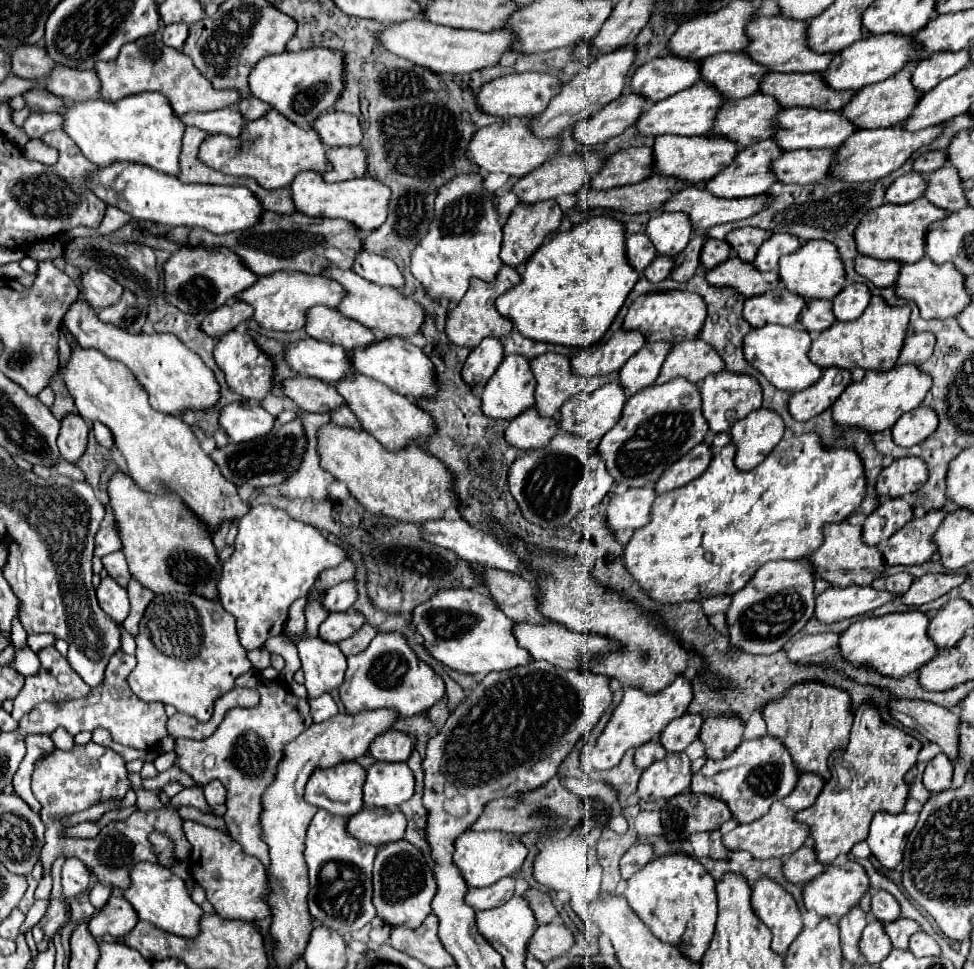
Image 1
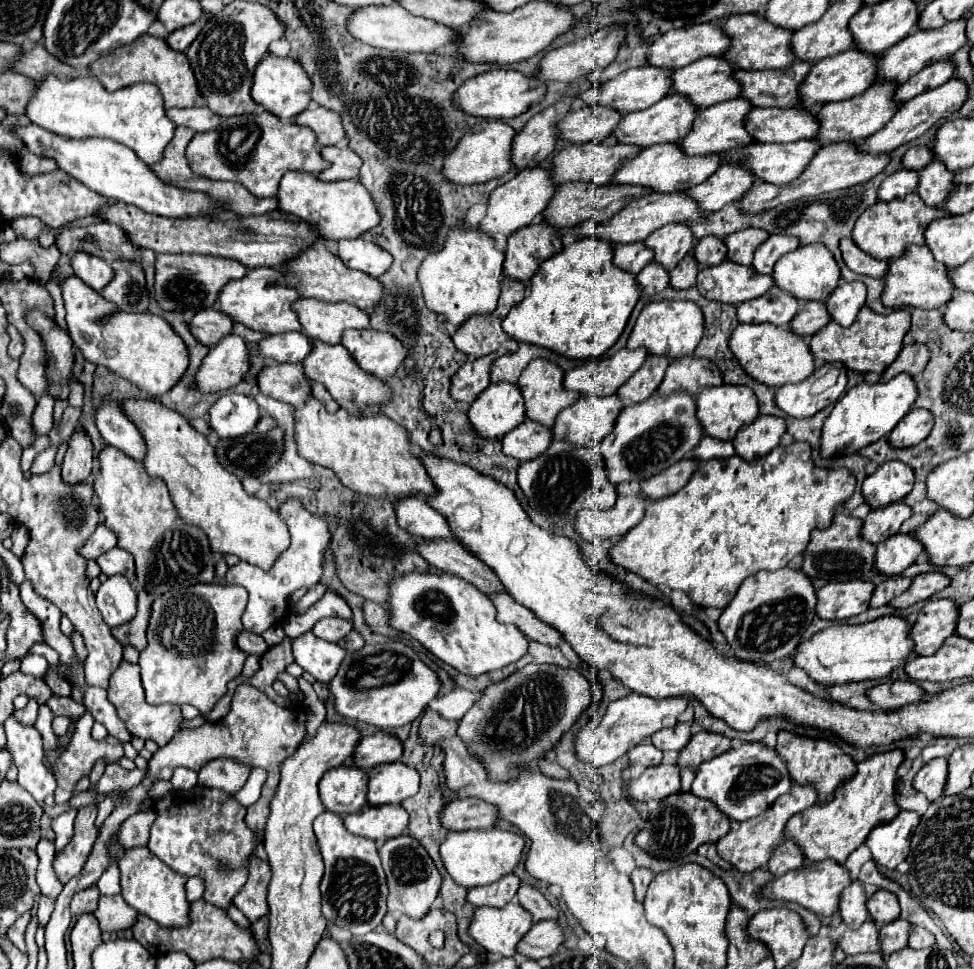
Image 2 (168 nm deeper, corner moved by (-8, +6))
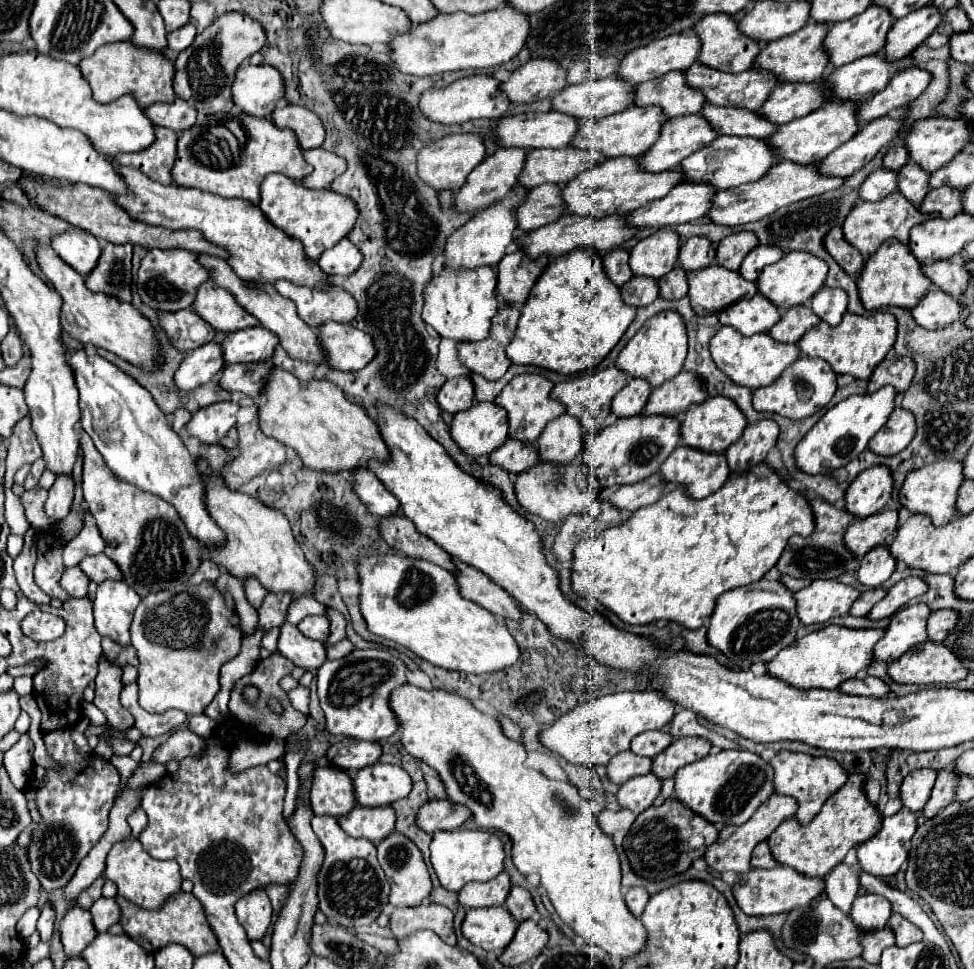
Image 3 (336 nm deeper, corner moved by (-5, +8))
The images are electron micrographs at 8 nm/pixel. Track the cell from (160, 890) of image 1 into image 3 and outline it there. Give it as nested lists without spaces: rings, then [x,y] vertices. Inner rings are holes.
[[[135,838],[121,840],[111,848],[111,852],[107,854],[105,878],[109,878],[111,882],[117,884],[119,896],[123,896],[129,902],[133,902],[141,908],[147,908],[147,910],[155,910],[157,906],[161,906],[165,902],[165,898],[169,898],[181,890],[181,874],[179,874],[177,862],[151,858],[143,850],[141,842],[137,842]]]

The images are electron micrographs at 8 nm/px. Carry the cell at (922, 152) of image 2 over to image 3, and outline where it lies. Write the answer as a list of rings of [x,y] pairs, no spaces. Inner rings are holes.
[[[889,146],[889,150],[883,156],[883,168],[887,170],[901,170],[901,166],[905,166],[909,162],[909,154],[903,146]]]

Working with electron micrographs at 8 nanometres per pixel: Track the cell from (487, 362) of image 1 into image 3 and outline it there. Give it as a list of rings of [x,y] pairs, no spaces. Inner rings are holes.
[[[459,376],[447,380],[437,394],[437,404],[441,410],[449,414],[457,414],[467,410],[473,404],[473,384],[469,376]]]

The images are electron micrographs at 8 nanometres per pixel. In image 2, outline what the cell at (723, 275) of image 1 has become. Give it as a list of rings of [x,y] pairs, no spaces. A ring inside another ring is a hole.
[[[724,260],[718,266],[706,266],[698,274],[698,290],[710,300],[726,304],[740,304],[758,298],[766,294],[772,286],[772,276],[760,276],[754,272],[752,266],[732,264],[730,260]],[[706,278],[714,280],[712,288],[704,288]]]

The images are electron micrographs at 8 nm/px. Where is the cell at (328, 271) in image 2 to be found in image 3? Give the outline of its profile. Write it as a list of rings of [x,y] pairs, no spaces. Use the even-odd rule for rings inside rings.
[[[113,156],[107,158],[127,184],[127,194],[115,194],[113,200],[125,212],[129,212],[131,218],[171,230],[199,230],[207,242],[229,252],[227,264],[235,270],[237,276],[245,280],[273,284],[275,280],[285,278],[299,286],[323,286],[325,282],[331,282],[329,276],[325,276],[323,270],[305,256],[301,242],[295,242],[281,230],[273,228],[257,206],[251,206],[249,202],[235,198],[229,200],[205,194],[193,188],[179,188],[173,184],[163,186],[159,182],[153,182],[139,170],[133,170],[131,166],[117,164]]]

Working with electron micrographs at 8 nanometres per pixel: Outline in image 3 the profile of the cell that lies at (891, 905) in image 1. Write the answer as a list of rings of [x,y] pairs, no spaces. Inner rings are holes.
[[[873,894],[857,896],[849,912],[849,918],[857,928],[861,928],[861,932],[873,932],[885,928],[889,916],[891,916],[889,900]]]

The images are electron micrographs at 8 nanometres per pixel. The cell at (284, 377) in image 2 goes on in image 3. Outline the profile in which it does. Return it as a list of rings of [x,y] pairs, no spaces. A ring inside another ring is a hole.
[[[257,362],[257,364],[233,364],[221,370],[219,386],[227,392],[243,392],[251,398],[259,398],[261,388],[265,384],[265,376],[273,366],[271,362]]]

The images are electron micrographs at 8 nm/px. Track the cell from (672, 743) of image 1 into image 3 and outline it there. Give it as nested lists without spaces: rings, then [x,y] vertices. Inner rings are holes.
[[[653,730],[653,732],[643,732],[631,742],[631,752],[639,756],[649,756],[655,758],[659,752],[663,752],[671,744],[671,736],[665,734],[663,730]]]

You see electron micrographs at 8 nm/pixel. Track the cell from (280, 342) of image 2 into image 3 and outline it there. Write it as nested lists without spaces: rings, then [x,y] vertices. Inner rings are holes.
[[[253,326],[229,332],[221,342],[221,352],[227,364],[265,362],[273,356],[277,344],[279,340],[275,334],[261,326]]]

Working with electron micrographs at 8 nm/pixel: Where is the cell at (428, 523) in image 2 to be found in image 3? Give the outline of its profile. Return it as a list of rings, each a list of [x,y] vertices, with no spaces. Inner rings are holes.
[[[365,468],[361,470],[353,470],[353,490],[359,496],[361,502],[365,502],[367,510],[377,516],[389,516],[389,514],[399,514],[399,502],[393,494],[389,494],[385,490],[385,486],[381,482],[377,482],[377,476]]]

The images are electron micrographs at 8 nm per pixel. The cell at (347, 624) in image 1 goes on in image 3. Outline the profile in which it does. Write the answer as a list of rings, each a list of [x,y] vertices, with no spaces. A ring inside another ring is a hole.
[[[307,616],[303,618],[297,628],[301,630],[301,634],[305,634],[307,638],[325,642],[329,636],[329,618],[327,616]]]

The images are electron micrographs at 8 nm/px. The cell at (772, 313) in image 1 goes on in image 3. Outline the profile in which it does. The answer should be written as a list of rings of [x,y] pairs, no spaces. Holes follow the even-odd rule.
[[[761,294],[739,300],[719,312],[721,324],[733,326],[745,336],[769,332],[779,322],[779,318],[781,318],[781,312],[777,310],[777,306],[773,306]]]

